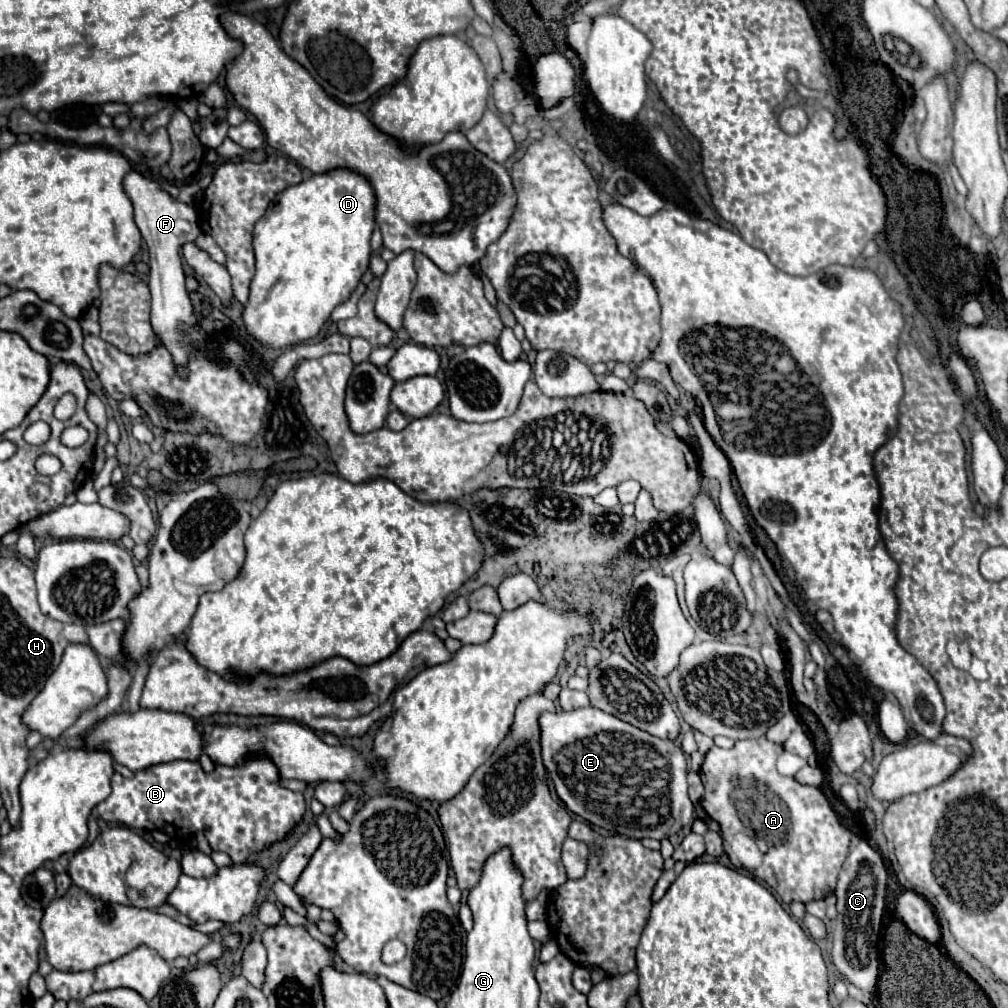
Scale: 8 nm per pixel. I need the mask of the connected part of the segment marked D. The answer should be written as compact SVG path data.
M335 169L335 171L329 171L325 175L313 175L305 181L301 181L299 185L291 185L287 187L281 195L277 195L271 203L269 203L269 209L265 211L267 215L263 215L257 223L255 223L255 229L253 229L253 249L255 249L255 275L251 279L251 293L249 293L249 301L245 303L245 309L243 309L243 323L245 323L245 329L249 335L253 335L255 341L259 341L263 347L269 347L269 349L279 349L279 347L289 347L289 345L295 345L295 343L303 343L303 341L309 341L313 339L321 327L325 325L325 321L331 317L331 311L339 305L339 303L345 303L351 293L355 291L355 287L359 285L361 281L361 275L365 273L365 269L369 267L369 255L371 255L371 245L369 245L369 239L371 239L371 233L373 233L373 227L375 227L375 217L373 217L373 209L375 209L375 197L373 197L373 189L369 185L369 181L365 177L361 177L359 173L353 173L353 171L347 171L347 169Z

